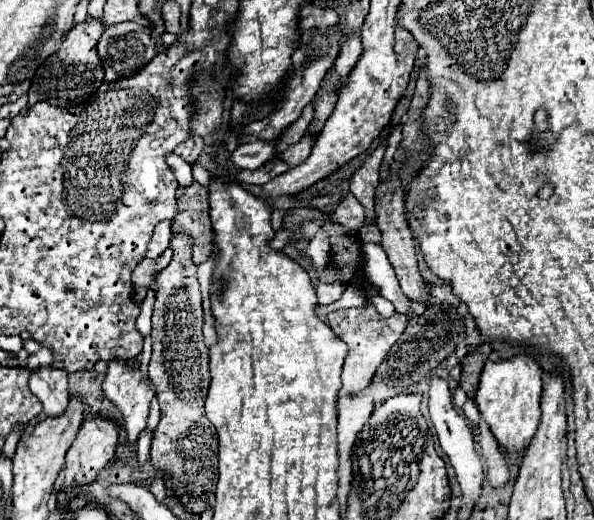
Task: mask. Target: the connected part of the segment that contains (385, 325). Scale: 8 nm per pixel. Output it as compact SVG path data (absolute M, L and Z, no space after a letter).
M368 304L368 308L334 310L334 312L328 314L328 324L336 332L336 336L342 342L348 344L348 356L346 356L344 368L342 368L344 386L338 392L338 398L342 398L342 396L356 396L358 392L362 392L372 382L372 376L374 376L376 368L380 366L380 362L388 354L390 346L400 338L400 334L404 332L408 320L402 314L396 314L392 318L382 318L374 310L374 306Z

